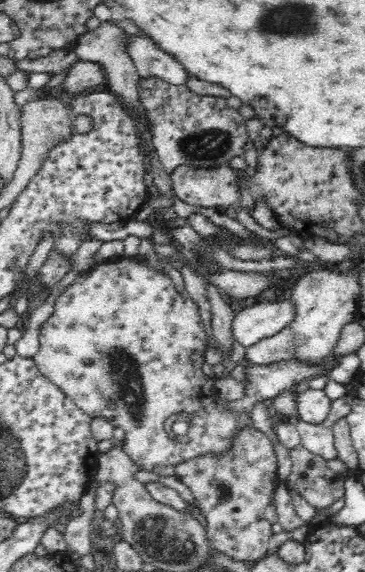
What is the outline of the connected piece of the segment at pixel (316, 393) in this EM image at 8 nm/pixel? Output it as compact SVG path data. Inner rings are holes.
M303 385L297 398L297 417L311 425L322 424L329 415L332 400L318 388Z

